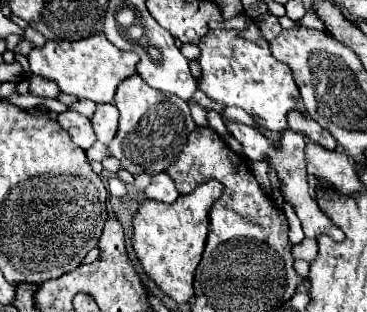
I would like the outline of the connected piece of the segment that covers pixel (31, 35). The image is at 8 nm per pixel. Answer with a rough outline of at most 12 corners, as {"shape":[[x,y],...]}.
{"shape":[[28,26],[22,35],[33,43],[34,47],[42,47],[45,37]]}

